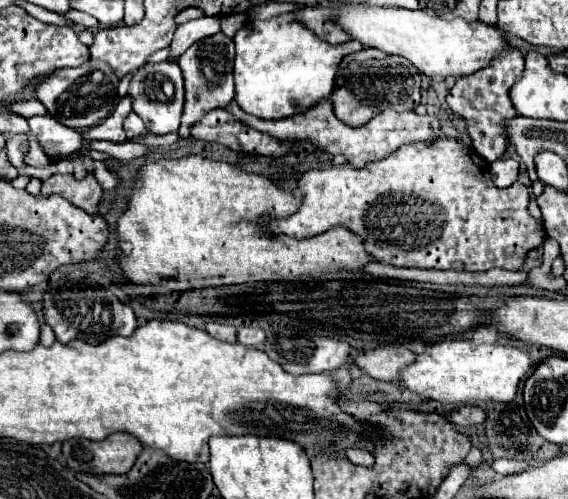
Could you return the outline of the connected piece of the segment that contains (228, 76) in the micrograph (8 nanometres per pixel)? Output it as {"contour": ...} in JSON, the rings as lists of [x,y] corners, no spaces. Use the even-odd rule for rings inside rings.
{"contour":[[[222,32],[208,36],[200,42],[196,42],[194,46],[190,46],[180,58],[178,58],[178,66],[184,74],[184,84],[186,84],[186,104],[184,104],[184,114],[182,114],[182,124],[178,130],[180,138],[188,138],[190,136],[190,126],[194,126],[194,122],[202,120],[204,114],[208,114],[208,110],[214,108],[222,108],[226,106],[226,102],[234,100],[234,42],[232,38],[224,36]]]}

